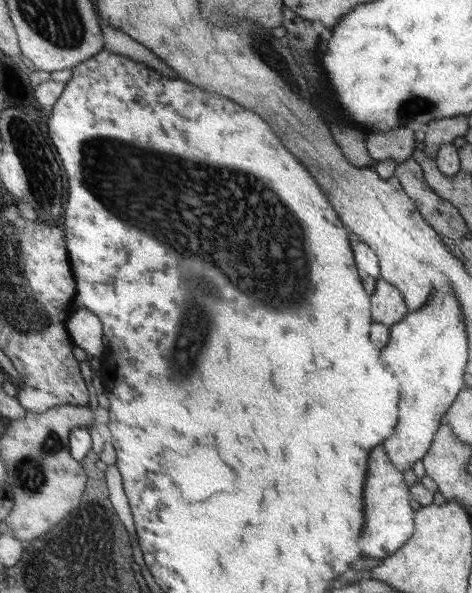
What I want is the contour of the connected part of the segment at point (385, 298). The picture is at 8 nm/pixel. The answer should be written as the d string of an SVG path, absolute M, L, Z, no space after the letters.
M381 276L376 280L376 288L371 294L373 322L392 328L408 314L402 293L384 280Z

